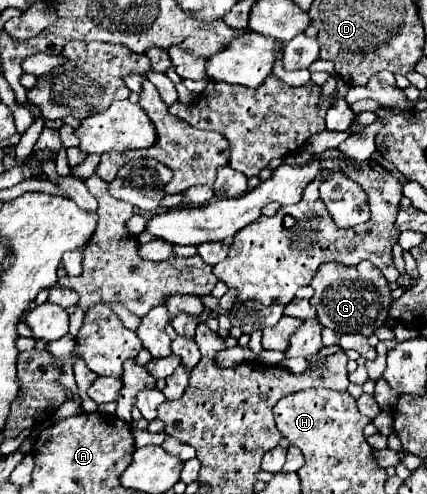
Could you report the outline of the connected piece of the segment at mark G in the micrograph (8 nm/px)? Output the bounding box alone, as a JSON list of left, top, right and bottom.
[310,261,392,337]

